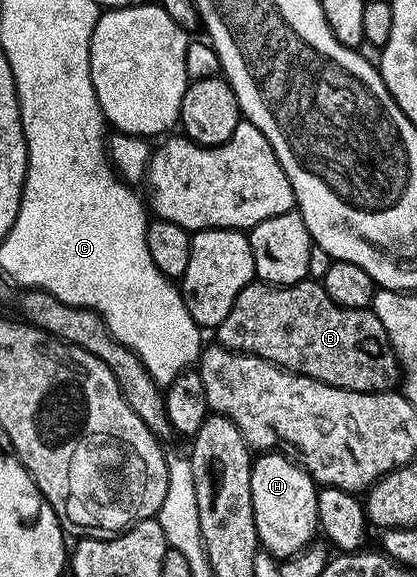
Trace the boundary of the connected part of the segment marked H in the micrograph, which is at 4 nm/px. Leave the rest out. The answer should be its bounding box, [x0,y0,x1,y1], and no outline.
[250,452,318,560]

